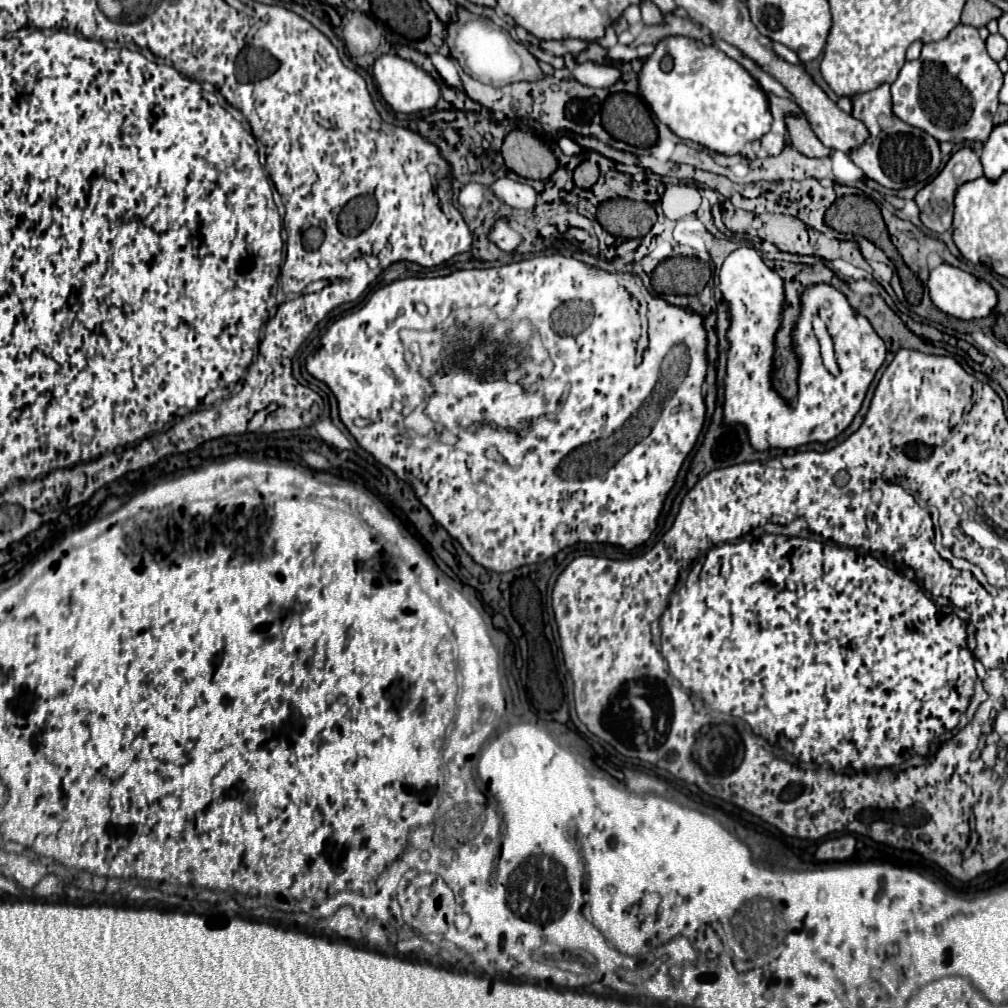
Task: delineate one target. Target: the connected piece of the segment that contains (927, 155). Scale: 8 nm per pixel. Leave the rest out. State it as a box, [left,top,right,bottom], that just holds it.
[850,83,942,189]

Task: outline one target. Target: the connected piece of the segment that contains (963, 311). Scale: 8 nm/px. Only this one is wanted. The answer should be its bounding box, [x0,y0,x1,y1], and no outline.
[928,263,998,319]

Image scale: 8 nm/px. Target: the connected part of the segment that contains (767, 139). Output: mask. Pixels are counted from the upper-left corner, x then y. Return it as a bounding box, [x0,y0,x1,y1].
[762,133,784,155]

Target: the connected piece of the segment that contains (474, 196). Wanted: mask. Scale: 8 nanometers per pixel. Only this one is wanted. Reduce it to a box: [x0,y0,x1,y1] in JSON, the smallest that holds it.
[458,183,486,207]

